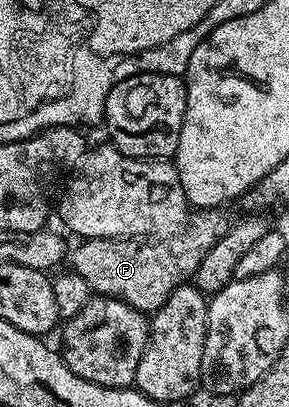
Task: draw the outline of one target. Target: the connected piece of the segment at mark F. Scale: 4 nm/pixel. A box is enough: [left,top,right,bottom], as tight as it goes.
[70,208,222,312]

